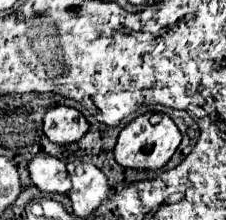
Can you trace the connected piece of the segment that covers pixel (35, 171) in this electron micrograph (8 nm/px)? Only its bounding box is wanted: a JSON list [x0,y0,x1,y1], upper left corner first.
[28,152,70,194]

